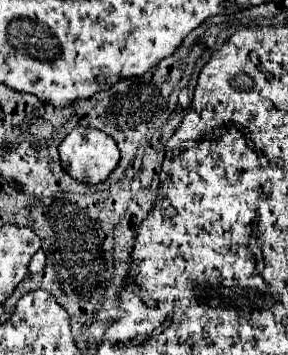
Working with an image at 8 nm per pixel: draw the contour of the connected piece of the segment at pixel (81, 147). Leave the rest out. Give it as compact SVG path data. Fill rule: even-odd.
M73 130L59 144L61 166L85 184L101 184L119 164L119 150L111 136L99 130Z

